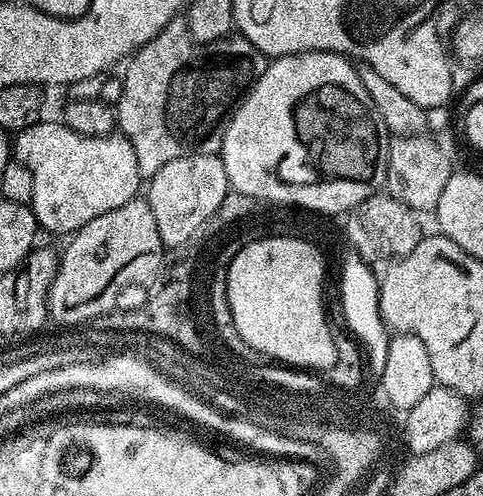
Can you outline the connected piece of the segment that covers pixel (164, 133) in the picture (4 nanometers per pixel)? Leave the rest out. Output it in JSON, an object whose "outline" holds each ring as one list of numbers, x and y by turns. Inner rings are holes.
{"outline":[[182,16,171,20,151,42,144,44,139,50,135,50,129,61,125,63,126,74,121,75,122,91,120,92,120,100,116,104,116,126,122,137,128,139,132,144,132,152,136,152,138,172,143,179,149,180,156,172,160,172,160,168,164,168,164,164,169,164,171,160,180,160,180,156,218,154,222,149,222,141,226,135,226,123,234,119,234,114,240,103,246,99,250,89,258,83,260,76,264,76,267,65,267,55,262,54,260,48,256,48,256,44,252,44,237,32,215,42,198,42,190,35,190,30,186,26,186,19]]}

